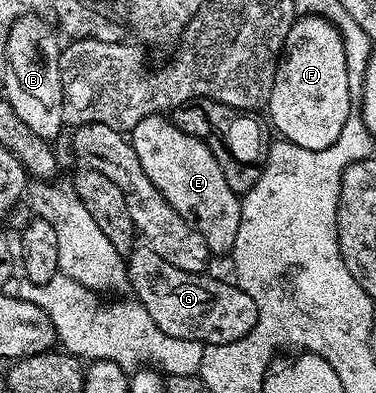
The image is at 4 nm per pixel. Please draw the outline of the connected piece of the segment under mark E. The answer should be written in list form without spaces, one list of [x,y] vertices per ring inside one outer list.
[[[150,114],[130,131],[133,151],[152,184],[156,185],[168,204],[194,230],[204,236],[207,251],[229,255],[240,228],[242,202],[224,179],[219,162],[206,142],[176,128],[165,115]]]

